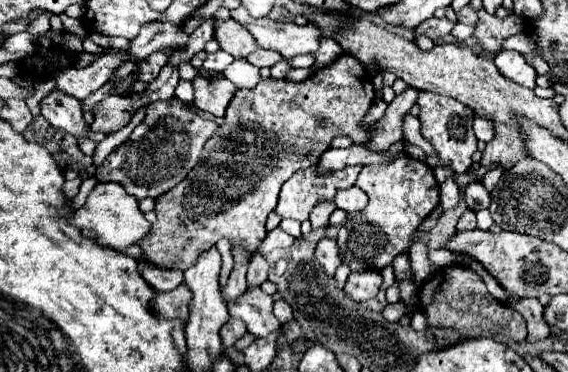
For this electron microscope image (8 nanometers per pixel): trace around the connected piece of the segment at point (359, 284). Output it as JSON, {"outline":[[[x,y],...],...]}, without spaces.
{"outline":[[[363,271],[363,273],[351,273],[345,285],[345,293],[361,303],[379,293],[381,287],[381,273],[379,271]]]}

